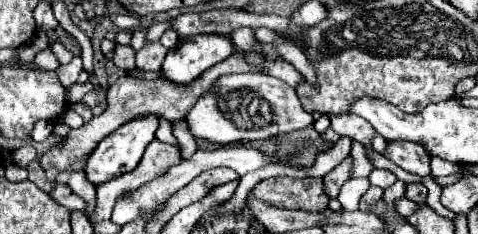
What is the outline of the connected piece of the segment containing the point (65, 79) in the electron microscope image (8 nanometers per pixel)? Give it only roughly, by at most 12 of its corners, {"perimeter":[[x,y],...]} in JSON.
{"perimeter":[[81,59],[59,65],[55,73],[65,87],[73,85],[81,73]]}

